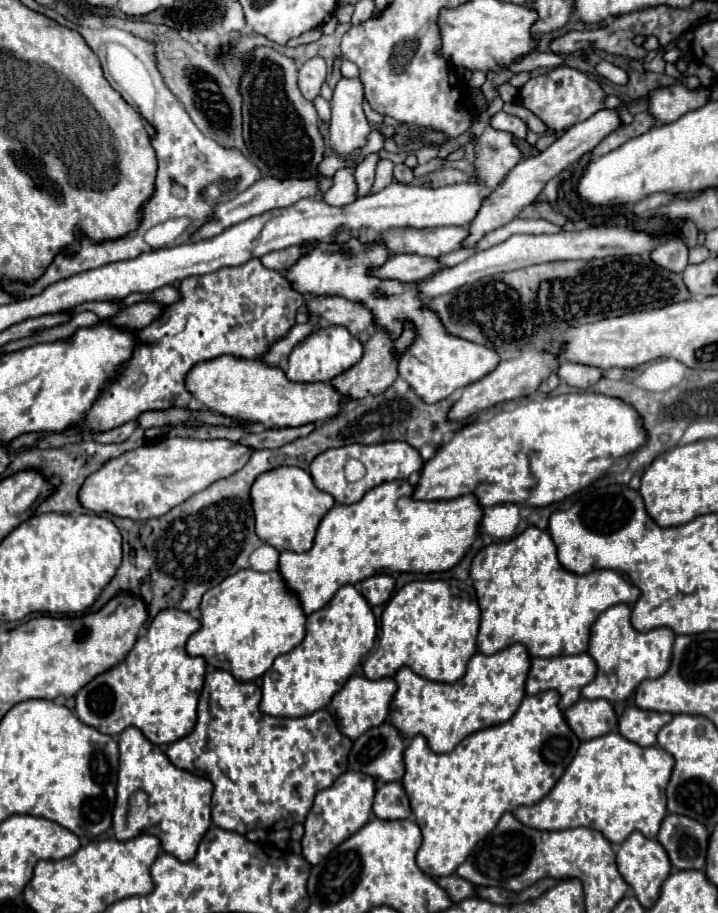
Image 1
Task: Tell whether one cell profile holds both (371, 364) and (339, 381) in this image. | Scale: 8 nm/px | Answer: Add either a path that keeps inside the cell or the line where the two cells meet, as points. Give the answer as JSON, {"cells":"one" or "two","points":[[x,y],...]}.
{"cells":"one","points":[[351,378]]}

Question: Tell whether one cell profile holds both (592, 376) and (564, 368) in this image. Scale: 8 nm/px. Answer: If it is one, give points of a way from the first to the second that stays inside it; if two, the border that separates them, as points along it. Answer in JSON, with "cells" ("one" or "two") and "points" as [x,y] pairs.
{"cells":"one","points":[[578,371]]}

